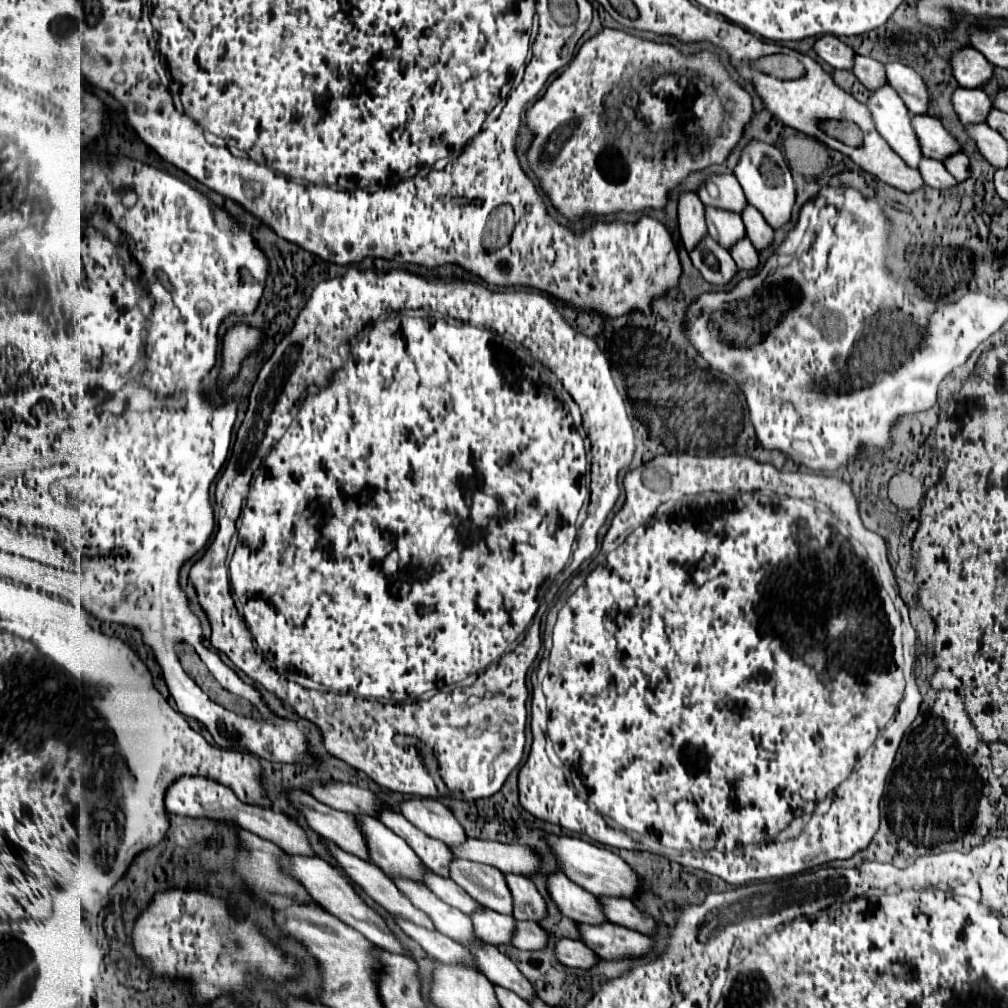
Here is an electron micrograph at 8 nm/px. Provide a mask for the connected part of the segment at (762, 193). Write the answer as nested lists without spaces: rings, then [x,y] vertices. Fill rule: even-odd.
[[[751,141],[741,153],[741,159],[735,167],[735,177],[741,183],[749,205],[757,207],[773,229],[779,229],[791,221],[791,213],[793,213],[793,205],[795,205],[795,183],[793,183],[789,167],[777,147],[759,143],[759,141]]]

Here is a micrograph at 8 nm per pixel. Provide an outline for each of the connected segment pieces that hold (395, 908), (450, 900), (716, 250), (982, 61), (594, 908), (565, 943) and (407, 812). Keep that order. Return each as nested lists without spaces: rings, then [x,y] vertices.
[[[327,843],[327,847],[335,855],[337,865],[343,869],[343,873],[353,883],[357,883],[373,901],[383,905],[389,913],[399,915],[401,919],[407,919],[425,929],[435,929],[431,917],[427,917],[427,913],[421,913],[421,909],[415,909],[415,905],[411,905],[411,901],[405,897],[405,893],[401,893],[397,885],[375,863],[363,861],[335,847],[333,843]]]
[[[427,869],[427,875],[425,875],[425,885],[439,899],[443,899],[447,905],[451,905],[451,907],[455,907],[455,909],[459,909],[459,911],[463,911],[467,915],[475,913],[475,909],[481,909],[481,905],[475,899],[467,897],[467,893],[463,893],[463,889],[459,889],[459,885],[455,885],[455,881],[439,877],[429,869]]]
[[[709,235],[689,253],[693,265],[701,271],[703,279],[711,285],[727,285],[737,275],[737,265],[729,251],[717,245]]]
[[[965,47],[951,57],[951,69],[961,87],[977,89],[989,83],[993,65],[973,47]]]
[[[549,875],[547,889],[561,913],[571,917],[573,921],[607,923],[607,915],[603,913],[603,905],[599,905],[599,899],[593,893],[587,893],[581,885],[573,885],[567,875]]]
[[[573,939],[557,941],[555,955],[567,967],[591,969],[599,963],[599,957],[595,953],[591,953],[591,949],[587,949],[587,945],[583,945],[581,941],[573,941]]]
[[[415,797],[399,803],[399,811],[405,819],[409,819],[415,827],[427,833],[433,839],[451,845],[463,845],[469,837],[463,835],[463,827],[455,821],[453,813],[439,801],[431,797]]]

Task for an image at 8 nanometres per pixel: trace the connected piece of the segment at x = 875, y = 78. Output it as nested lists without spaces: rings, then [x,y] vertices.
[[[855,57],[855,67],[853,67],[855,77],[871,91],[879,89],[879,85],[887,85],[887,75],[883,73],[883,63],[869,59],[869,57]]]

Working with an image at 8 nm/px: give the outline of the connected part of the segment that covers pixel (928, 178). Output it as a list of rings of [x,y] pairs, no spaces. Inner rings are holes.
[[[923,157],[921,165],[919,165],[919,171],[921,171],[921,175],[923,175],[923,179],[925,179],[925,183],[929,187],[949,189],[949,187],[955,187],[957,185],[955,177],[951,177],[951,173],[947,173],[947,169],[945,169],[945,165],[941,161]]]

